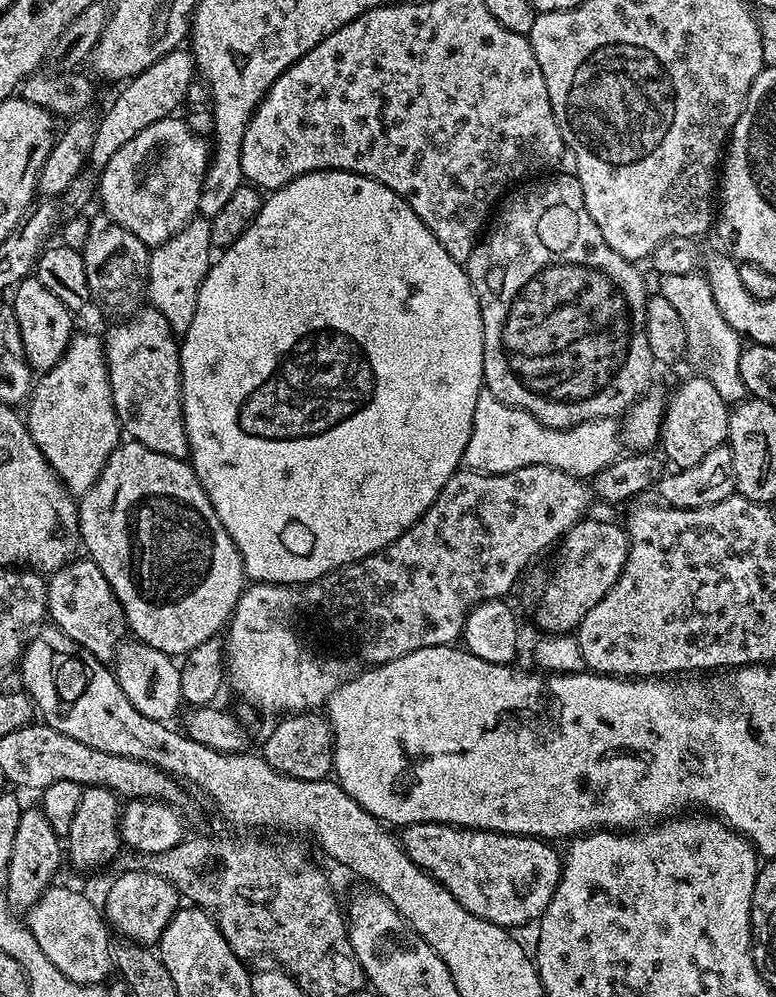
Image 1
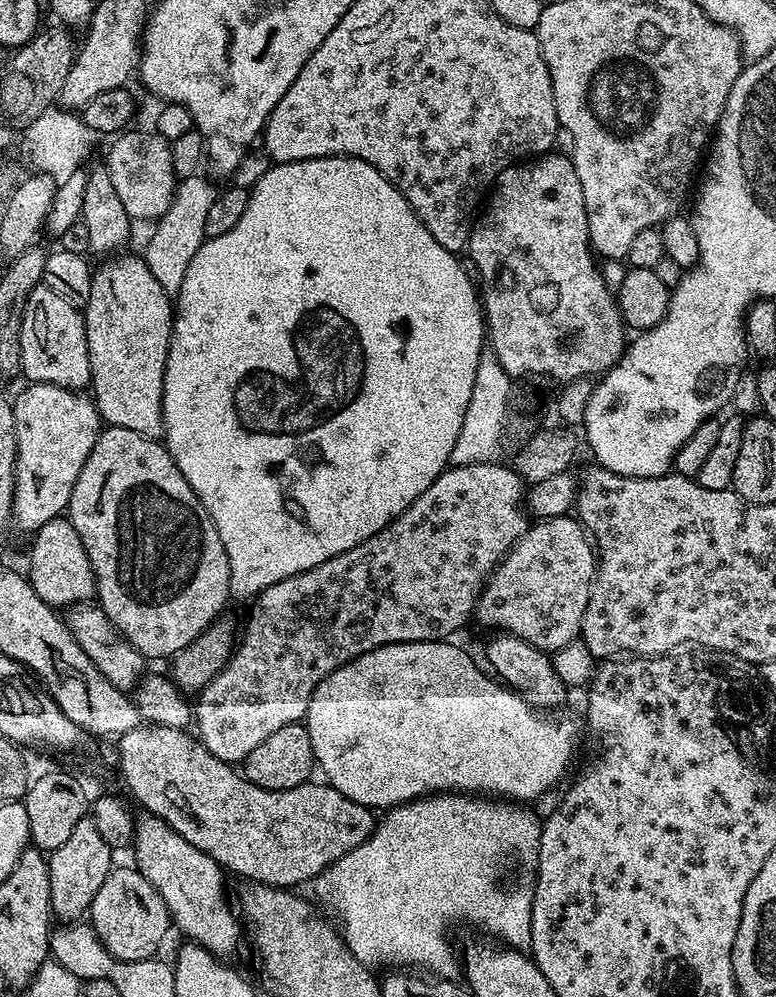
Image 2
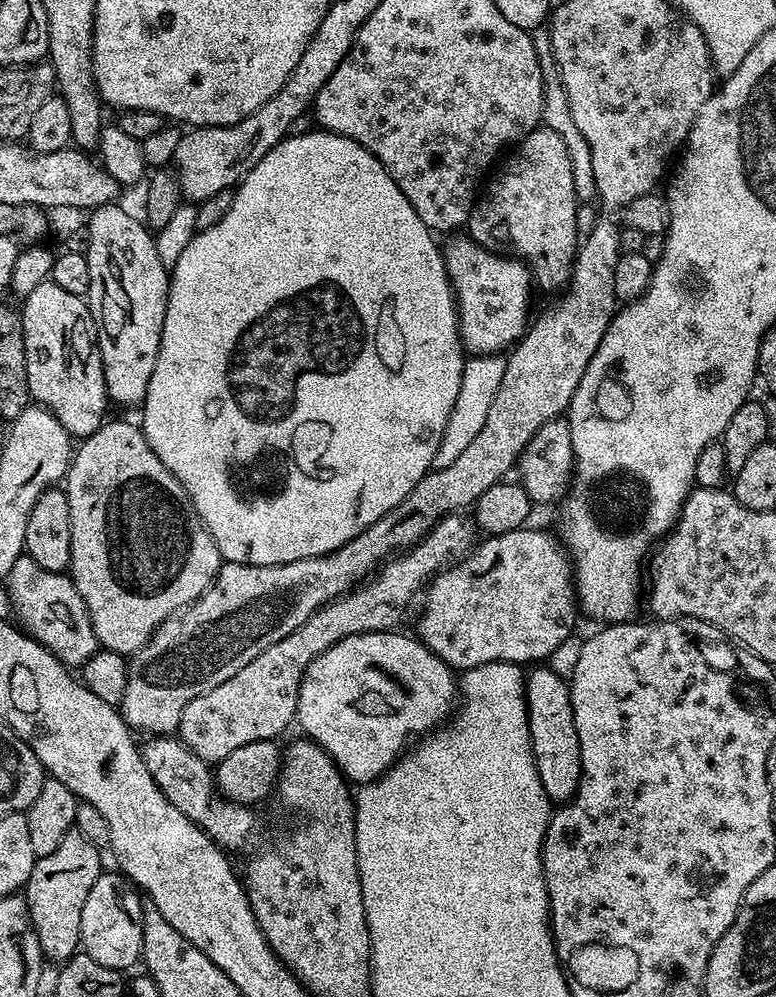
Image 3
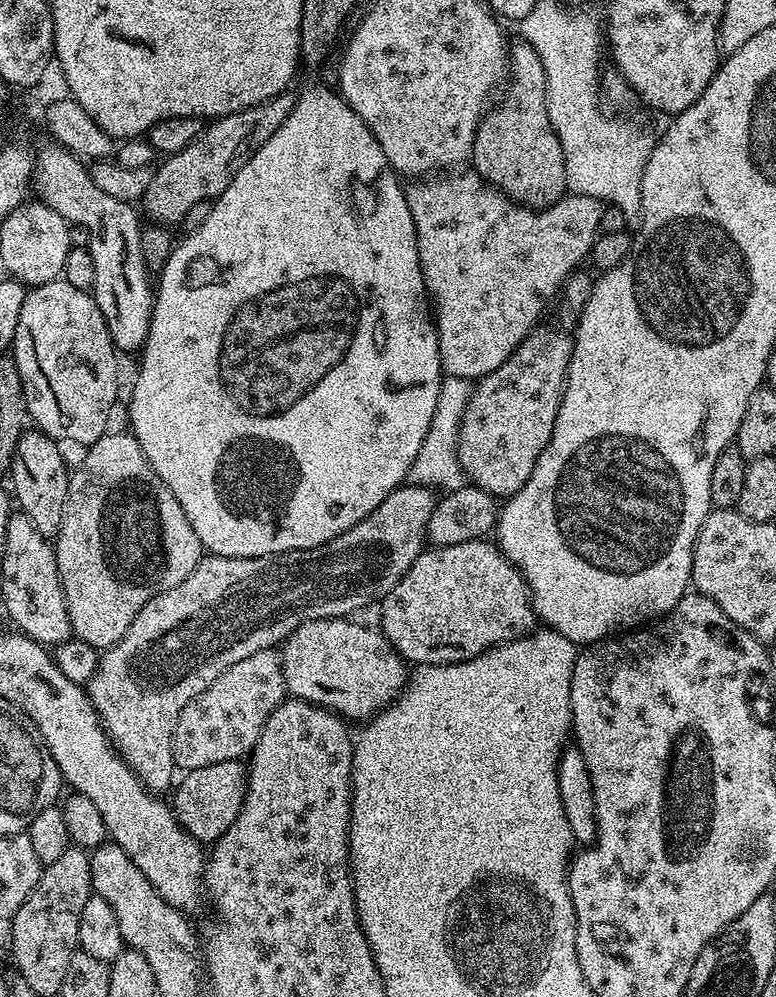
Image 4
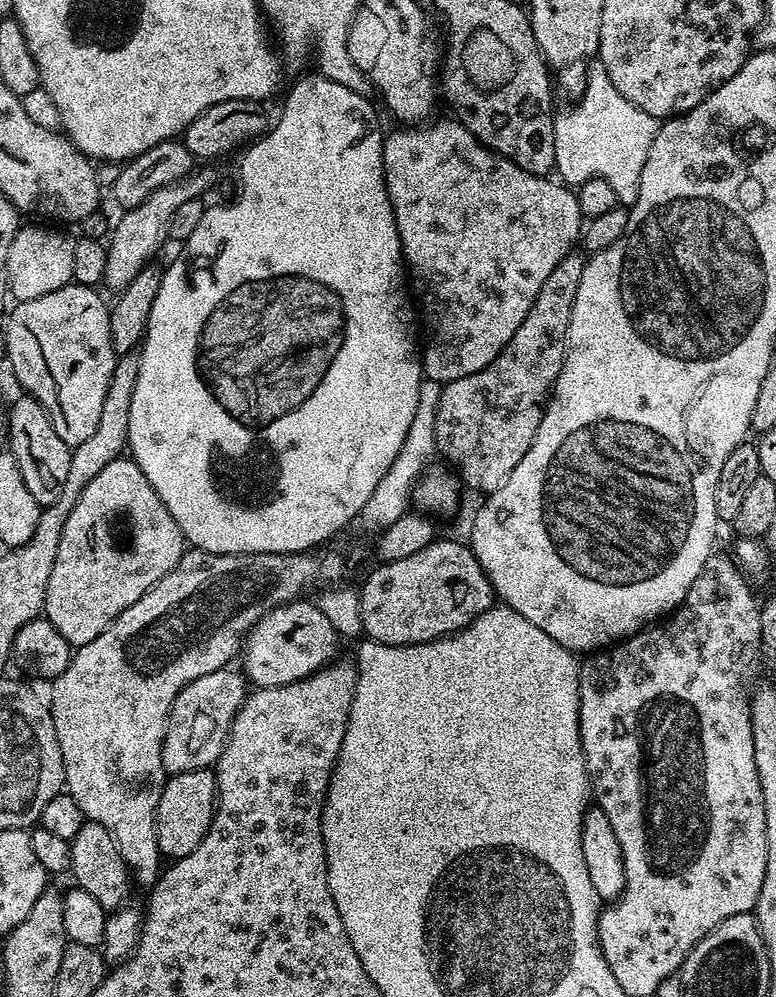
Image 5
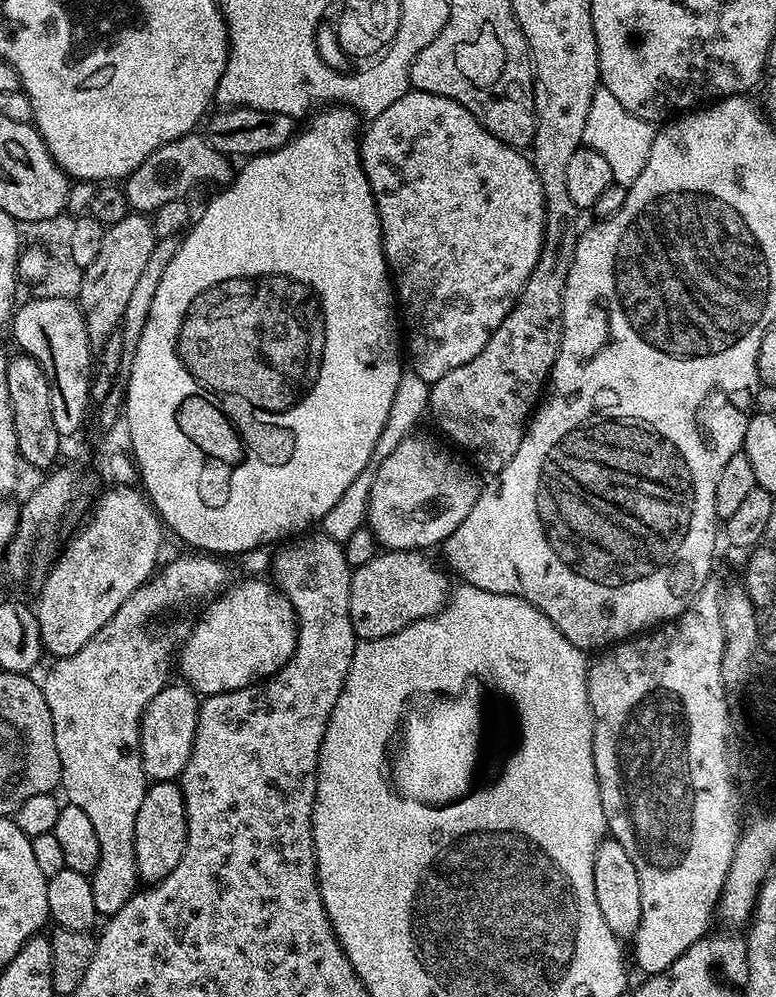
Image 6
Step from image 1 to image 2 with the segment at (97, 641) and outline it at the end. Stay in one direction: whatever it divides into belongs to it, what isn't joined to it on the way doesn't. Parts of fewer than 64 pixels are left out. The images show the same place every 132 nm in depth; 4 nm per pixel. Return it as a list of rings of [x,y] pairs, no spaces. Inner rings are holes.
[[[66,518],[46,522],[31,537],[32,549],[28,552],[26,575],[42,602],[62,610],[91,601],[96,594],[96,575],[90,566],[86,546],[78,538],[78,530]]]

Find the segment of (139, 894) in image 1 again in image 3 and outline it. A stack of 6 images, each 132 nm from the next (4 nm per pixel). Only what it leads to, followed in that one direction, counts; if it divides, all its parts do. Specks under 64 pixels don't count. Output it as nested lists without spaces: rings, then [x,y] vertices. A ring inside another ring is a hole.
[[[101,871],[98,882],[90,886],[90,894],[82,905],[82,930],[80,948],[94,962],[101,966],[110,966],[110,970],[123,973],[124,968],[132,968],[141,963],[142,946],[141,921],[132,917],[132,912],[139,913],[142,908],[141,897],[131,880],[119,871]]]

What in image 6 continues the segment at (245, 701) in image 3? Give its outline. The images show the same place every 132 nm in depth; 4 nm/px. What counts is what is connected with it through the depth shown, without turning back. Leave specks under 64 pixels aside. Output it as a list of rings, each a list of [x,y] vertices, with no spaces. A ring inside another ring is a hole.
[[[170,682],[150,698],[140,719],[140,753],[149,781],[176,780],[182,774],[186,762],[190,762],[201,703],[201,697],[184,682]]]

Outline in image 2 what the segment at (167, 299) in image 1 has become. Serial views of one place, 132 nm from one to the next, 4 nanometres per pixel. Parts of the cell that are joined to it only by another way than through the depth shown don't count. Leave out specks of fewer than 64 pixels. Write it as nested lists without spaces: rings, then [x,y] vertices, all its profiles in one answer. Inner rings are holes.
[[[204,174],[181,179],[176,186],[176,195],[172,197],[170,210],[166,210],[166,214],[162,214],[155,221],[153,228],[156,229],[153,230],[144,252],[142,251],[142,258],[146,266],[150,266],[150,274],[154,274],[158,286],[162,286],[162,290],[166,290],[169,297],[174,298],[180,293],[186,270],[190,262],[194,262],[194,254],[198,254],[204,244],[206,217],[210,206],[214,206],[217,191],[217,185],[212,185]]]

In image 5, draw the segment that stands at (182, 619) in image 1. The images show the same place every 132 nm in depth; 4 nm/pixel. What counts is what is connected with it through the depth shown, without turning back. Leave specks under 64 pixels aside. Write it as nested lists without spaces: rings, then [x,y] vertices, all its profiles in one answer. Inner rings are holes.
[[[121,458],[105,466],[82,490],[78,502],[62,526],[62,538],[58,542],[58,554],[54,558],[54,570],[50,570],[50,582],[46,586],[43,615],[66,638],[66,642],[79,646],[94,642],[102,630],[106,630],[150,586],[154,586],[184,557],[186,541],[178,522],[170,518],[170,510],[158,498],[154,486],[146,482],[146,474],[131,458]]]

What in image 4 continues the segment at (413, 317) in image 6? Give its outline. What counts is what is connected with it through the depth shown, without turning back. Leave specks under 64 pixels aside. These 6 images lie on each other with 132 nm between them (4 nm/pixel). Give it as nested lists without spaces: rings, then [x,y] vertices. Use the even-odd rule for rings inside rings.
[[[452,170],[447,174],[436,174],[431,178],[420,178],[415,182],[409,183],[412,185],[407,185],[404,197],[406,202],[410,206],[410,218],[414,218],[414,234],[416,235],[416,241],[418,242],[418,262],[422,266],[422,278],[424,279],[424,289],[428,291],[428,298],[430,301],[430,307],[434,313],[434,319],[436,321],[436,333],[438,334],[438,354],[440,355],[440,371],[444,376],[453,376],[454,378],[462,378],[463,380],[469,382],[475,382],[480,379],[480,377],[490,374],[494,370],[498,370],[498,366],[502,366],[502,362],[506,362],[506,358],[510,358],[510,354],[513,350],[521,344],[522,341],[528,337],[532,329],[537,327],[541,323],[540,315],[544,312],[544,307],[551,302],[552,299],[557,299],[558,293],[563,289],[564,281],[572,275],[573,272],[577,271],[581,267],[580,264],[583,260],[587,261],[589,259],[592,247],[596,241],[597,236],[600,235],[600,223],[602,222],[602,214],[605,210],[605,205],[599,200],[590,198],[589,196],[573,196],[571,194],[566,194],[558,202],[554,202],[548,208],[527,208],[525,204],[518,204],[515,200],[512,200],[508,196],[503,196],[500,191],[492,185],[485,182],[480,175],[474,170],[467,170],[468,172],[460,172],[464,170]]]

